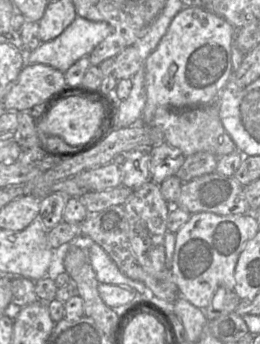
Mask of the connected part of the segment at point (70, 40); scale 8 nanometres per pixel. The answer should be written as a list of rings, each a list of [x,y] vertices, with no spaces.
[[[76,16],[73,22],[53,40],[42,42],[35,50],[25,52],[26,64],[45,64],[65,73],[76,61],[89,54],[112,32],[112,27],[103,21],[91,21]]]

